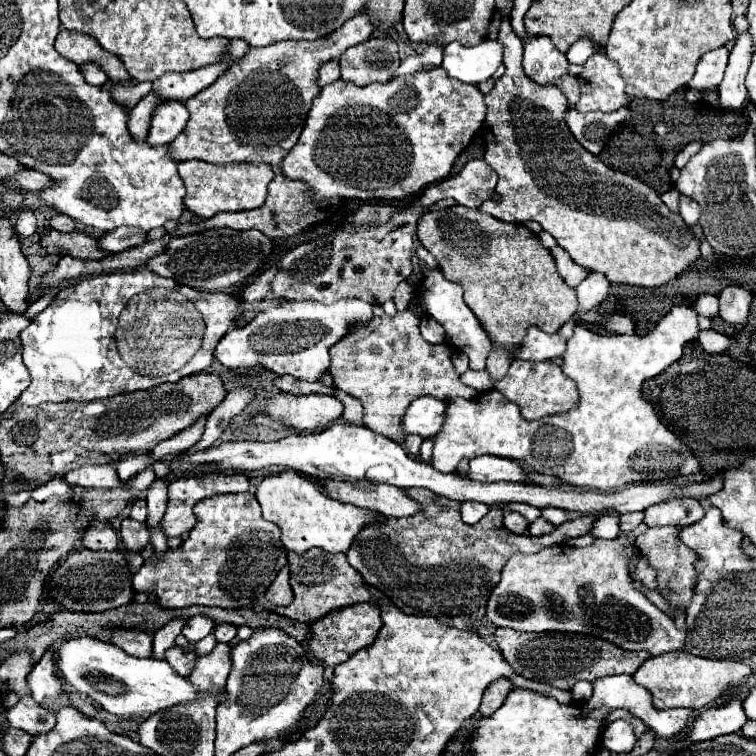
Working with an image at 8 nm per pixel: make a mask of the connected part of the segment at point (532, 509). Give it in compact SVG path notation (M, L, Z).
M512 502L512 504L506 504L508 506L508 510L516 510L516 512L520 512L526 520L530 520L530 522L534 522L538 516L540 516L540 508L536 508L536 506L530 506L530 504L518 504L518 502Z

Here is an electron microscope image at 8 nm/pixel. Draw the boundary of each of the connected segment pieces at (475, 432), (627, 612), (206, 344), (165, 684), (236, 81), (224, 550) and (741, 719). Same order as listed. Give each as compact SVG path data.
M677 305L668 312L652 332L646 336L600 336L584 326L574 328L574 336L566 340L554 332L546 334L538 326L532 326L520 348L514 348L514 358L520 360L550 360L560 358L564 352L564 374L570 376L580 392L578 408L556 414L556 416L544 416L544 420L524 420L520 416L520 408L508 402L498 390L482 392L474 400L466 398L454 398L446 408L446 420L442 424L442 432L434 438L434 458L432 466L440 472L454 472L458 462L462 458L474 458L480 454L492 454L502 456L510 460L520 460L528 468L556 476L562 482L578 488L594 488L600 492L614 492L620 486L634 484L634 482L658 482L664 478L676 478L682 474L694 474L700 470L698 460L692 456L692 452L660 422L650 402L644 400L640 388L642 382L660 374L664 368L668 368L672 362L676 362L682 356L684 344L694 340L699 332L698 315L690 306Z
M636 530L624 534L616 540L594 538L590 546L574 548L574 546L550 546L542 548L534 554L514 554L512 560L502 570L502 580L492 590L488 598L486 616L496 626L524 630L524 632L576 632L590 634L608 640L622 650L648 650L650 654L664 654L684 648L686 632L680 632L674 620L658 610L642 592L638 592L628 574L626 558L620 554L624 550L624 542L636 538Z
M146 268L134 272L88 276L80 280L76 286L62 288L52 300L52 304L44 312L40 312L26 330L22 330L20 334L22 356L32 376L32 382L26 388L26 392L22 392L22 396L16 400L16 404L12 404L12 408L4 412L4 416L10 416L10 412L18 404L38 406L42 402L68 402L68 400L92 402L124 392L150 390L158 384L178 382L184 376L204 372L214 360L216 344L222 340L228 328L234 326L234 320L242 310L244 306L238 306L238 300L228 294L198 292L194 288L186 288L178 284L176 280L158 276Z
M90 636L60 642L56 648L56 668L62 680L76 692L90 696L104 706L104 710L120 718L154 714L162 708L196 700L196 690L186 678L178 676L166 660L134 658L114 644Z
M362 12L322 40L284 40L262 48L250 46L246 56L230 64L210 88L186 100L190 120L184 132L168 144L170 156L178 162L196 158L212 164L266 162L280 166L282 158L298 142L312 100L320 94L320 66L340 58L348 48L366 42L372 32L374 26Z
M214 494L200 500L194 506L196 526L190 530L188 540L180 548L170 548L166 554L152 556L134 574L134 592L154 598L162 608L186 608L186 606L220 606L220 608L250 608L258 598L264 596L280 568L286 564L286 548L280 544L280 532L276 524L262 518L260 504L254 494Z
M734 696L726 706L722 708L710 708L702 712L696 722L692 722L692 730L684 742L678 742L678 746L686 742L702 742L702 740L712 740L722 734L732 734L738 732L746 724L746 714L742 708L742 702L738 696Z

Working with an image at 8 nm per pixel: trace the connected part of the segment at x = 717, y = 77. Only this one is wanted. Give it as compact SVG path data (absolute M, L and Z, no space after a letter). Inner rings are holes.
M722 46L718 50L712 50L708 54L702 56L702 60L698 62L698 68L696 68L696 74L694 78L690 80L690 88L696 88L696 90L704 90L702 92L702 98L708 98L708 90L714 90L720 86L722 78L724 78L724 70L726 70L726 64L728 64L728 50Z

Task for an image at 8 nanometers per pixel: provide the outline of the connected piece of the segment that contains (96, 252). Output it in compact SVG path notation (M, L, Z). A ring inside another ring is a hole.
M48 230L46 234L40 236L40 244L44 246L46 252L50 254L58 254L58 256L74 256L74 258L82 258L82 260L98 260L104 258L106 252L102 252L96 246L96 240L92 236L86 236L82 232L54 232Z

